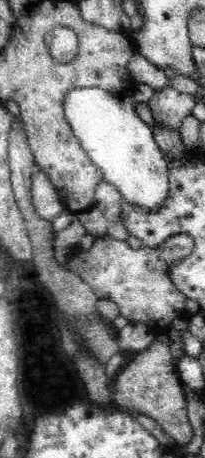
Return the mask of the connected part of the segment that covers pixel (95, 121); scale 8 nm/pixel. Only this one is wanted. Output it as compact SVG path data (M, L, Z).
M77 87L67 91L63 111L75 139L101 169L105 181L119 189L121 199L147 209L157 209L167 199L169 171L165 153L157 145L153 129L135 113L135 101L129 95L115 95L97 87Z

